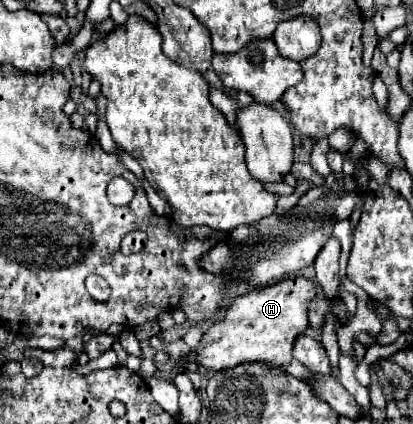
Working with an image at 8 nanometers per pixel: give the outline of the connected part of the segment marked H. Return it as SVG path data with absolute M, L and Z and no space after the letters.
M298 277L234 297L222 323L212 325L202 335L200 345L188 353L188 361L196 361L212 371L226 371L252 361L266 367L286 367L292 361L294 339L308 327L308 305L314 301L314 289L312 281Z

